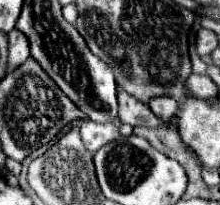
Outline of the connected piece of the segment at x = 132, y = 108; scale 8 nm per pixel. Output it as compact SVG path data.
M118 87L118 103L120 103L120 119L122 123L130 125L144 125L144 127L158 127L162 121L150 111L150 107L142 101L136 101L124 89Z

